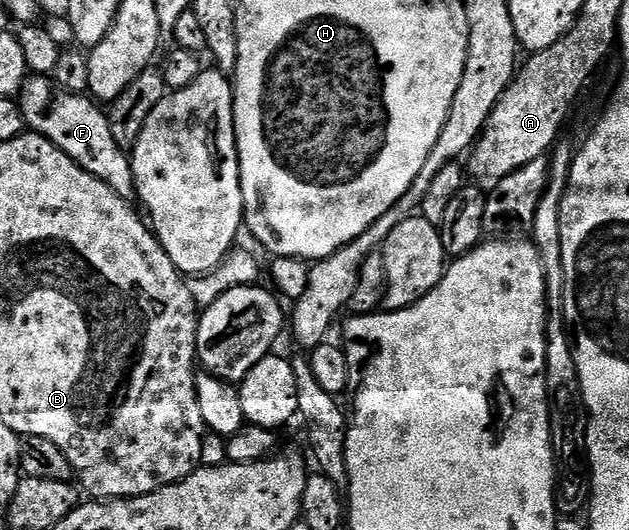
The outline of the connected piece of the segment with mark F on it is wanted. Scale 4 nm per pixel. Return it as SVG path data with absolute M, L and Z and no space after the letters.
M28 76L17 94L19 110L23 112L23 124L32 133L49 139L77 167L89 171L114 193L128 199L136 196L135 176L128 150L117 147L106 112L90 96L66 93L51 77Z

